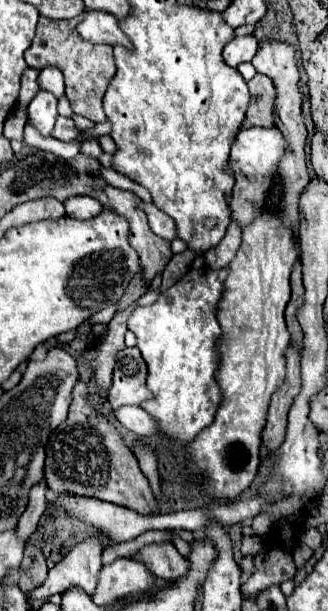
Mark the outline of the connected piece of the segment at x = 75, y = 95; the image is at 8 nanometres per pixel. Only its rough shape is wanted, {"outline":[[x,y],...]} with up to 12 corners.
{"outline":[[40,18],[24,52],[32,68],[64,74],[74,114],[104,122],[116,74],[110,46],[90,44],[74,20]]}

